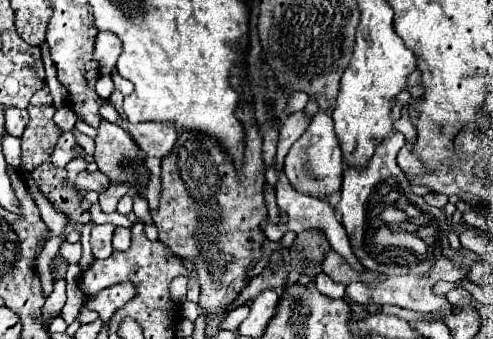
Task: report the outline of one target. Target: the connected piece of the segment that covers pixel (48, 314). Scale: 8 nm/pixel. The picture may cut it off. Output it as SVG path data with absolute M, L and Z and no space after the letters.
M58 278L58 280L54 282L52 294L46 298L42 320L44 320L44 322L50 322L54 316L58 316L60 310L62 310L62 306L64 306L64 302L66 302L66 280L64 280L64 278Z

